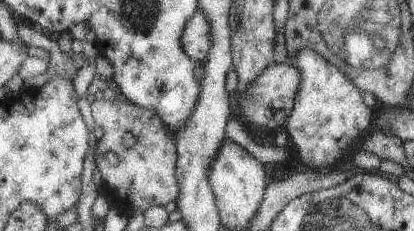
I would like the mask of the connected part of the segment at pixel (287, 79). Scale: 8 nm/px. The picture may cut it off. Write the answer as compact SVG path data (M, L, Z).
M289 62L273 63L267 66L265 70L250 82L250 86L240 94L238 100L241 116L253 124L253 126L263 126L267 130L275 133L283 128L288 120L289 113L292 112L292 106L295 104L296 90L299 89L300 73Z

